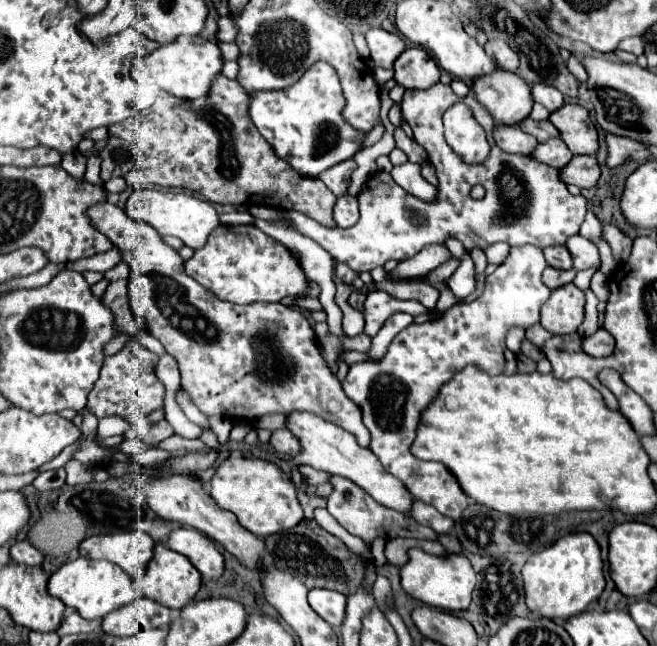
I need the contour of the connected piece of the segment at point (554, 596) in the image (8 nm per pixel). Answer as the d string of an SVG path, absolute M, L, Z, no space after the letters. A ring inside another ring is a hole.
M569 533L557 539L551 547L531 555L523 567L527 607L537 617L573 617L587 609L587 605L605 589L603 559L599 543L589 533Z

